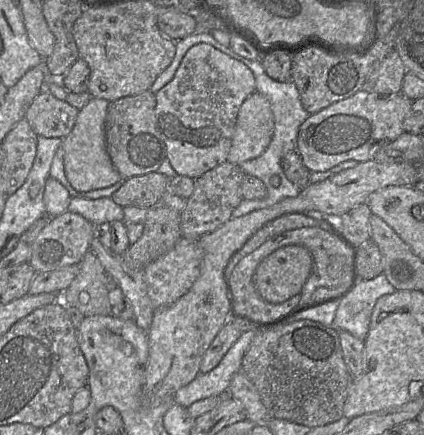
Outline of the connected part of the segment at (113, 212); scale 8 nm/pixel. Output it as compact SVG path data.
M72 197L68 211L83 216L93 225L123 221L123 207L117 205L110 197L83 199Z

